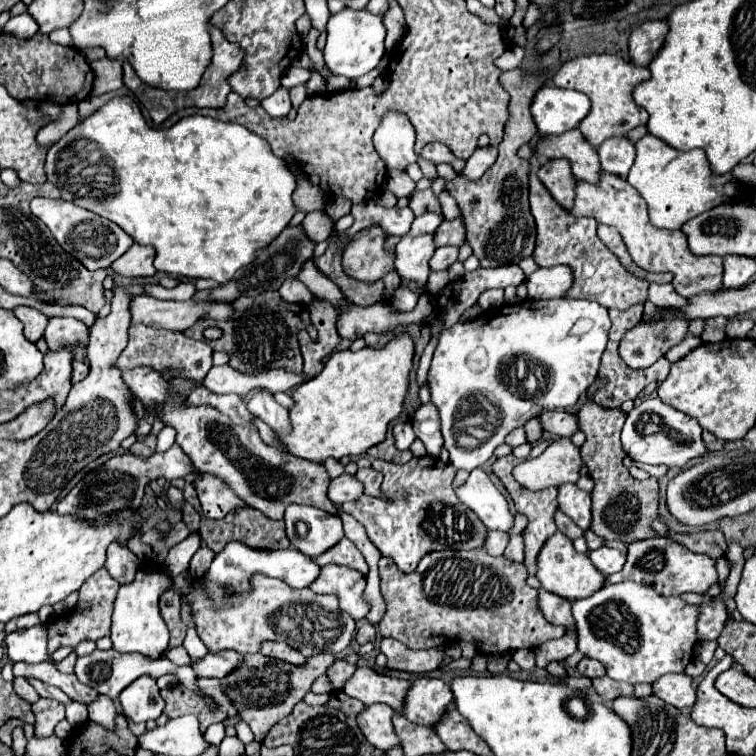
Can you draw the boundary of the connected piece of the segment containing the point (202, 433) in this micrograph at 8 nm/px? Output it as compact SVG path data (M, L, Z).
M135 367L133 371L123 371L123 381L127 387L147 405L159 403L159 409L155 409L153 415L163 415L163 421L171 425L177 431L177 445L187 453L187 457L193 461L197 471L215 475L217 479L225 479L225 483L243 499L247 505L263 511L271 519L283 519L283 511L291 503L303 503L303 505L315 505L323 507L327 513L337 513L337 507L327 497L329 487L329 475L323 469L323 465L307 463L307 459L295 459L295 455L281 453L279 449L273 449L265 445L255 429L245 429L239 425L233 425L223 413L219 413L213 407L185 407L185 399L169 399L167 401L167 381L161 379L157 371L151 371L151 367Z

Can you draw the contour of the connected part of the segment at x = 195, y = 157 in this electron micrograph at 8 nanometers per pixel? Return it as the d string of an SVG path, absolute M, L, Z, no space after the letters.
M127 95L113 97L109 103L105 103L101 109L97 109L93 115L85 117L79 125L75 125L71 131L67 131L67 135L63 135L57 143L53 143L47 151L45 175L47 175L47 181L51 181L51 183L55 183L55 187L59 187L61 197L65 201L77 203L77 205L81 205L81 207L85 207L101 217L107 217L109 221L117 223L123 231L127 231L127 235L131 235L133 241L137 241L141 245L153 245L155 247L155 269L165 271L165 273L175 275L175 277L211 277L219 283L231 281L235 271L245 267L247 263L251 263L255 259L257 249L267 247L287 227L291 217L297 213L293 199L291 199L293 189L297 187L295 177L287 169L285 161L271 153L271 147L265 139L261 139L253 131L245 129L243 125L223 123L223 121L217 121L213 117L199 117L199 115L183 117L167 129L149 127L147 121L143 119L139 107L135 105L135 101Z

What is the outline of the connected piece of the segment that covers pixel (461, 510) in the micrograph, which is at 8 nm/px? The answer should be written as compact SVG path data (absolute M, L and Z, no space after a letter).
M413 457L409 463L387 463L383 459L373 459L372 466L383 473L381 495L363 495L357 501L343 503L341 509L355 517L367 531L371 543L381 551L381 555L391 557L395 565L409 573L417 567L425 553L441 549L479 549L485 541L485 525L475 517L475 513L459 503L451 483L455 479L455 467L443 463L437 457Z

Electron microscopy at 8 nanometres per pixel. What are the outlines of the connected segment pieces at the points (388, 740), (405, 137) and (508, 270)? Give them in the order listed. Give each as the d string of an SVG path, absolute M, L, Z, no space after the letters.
M373 703L371 707L365 707L357 715L359 729L363 731L367 741L381 751L387 751L387 749L399 745L399 739L393 731L393 725L391 725L393 713L395 711L391 711L391 707L383 705L383 703Z
M387 113L373 135L373 145L387 169L405 171L411 163L417 163L415 155L415 129L403 113Z
M503 265L503 267L483 268L465 273L461 279L449 283L445 291L439 295L439 309L445 311L445 325L455 325L461 313L471 307L479 293L493 287L509 287L521 285L525 281L525 273L519 265Z

